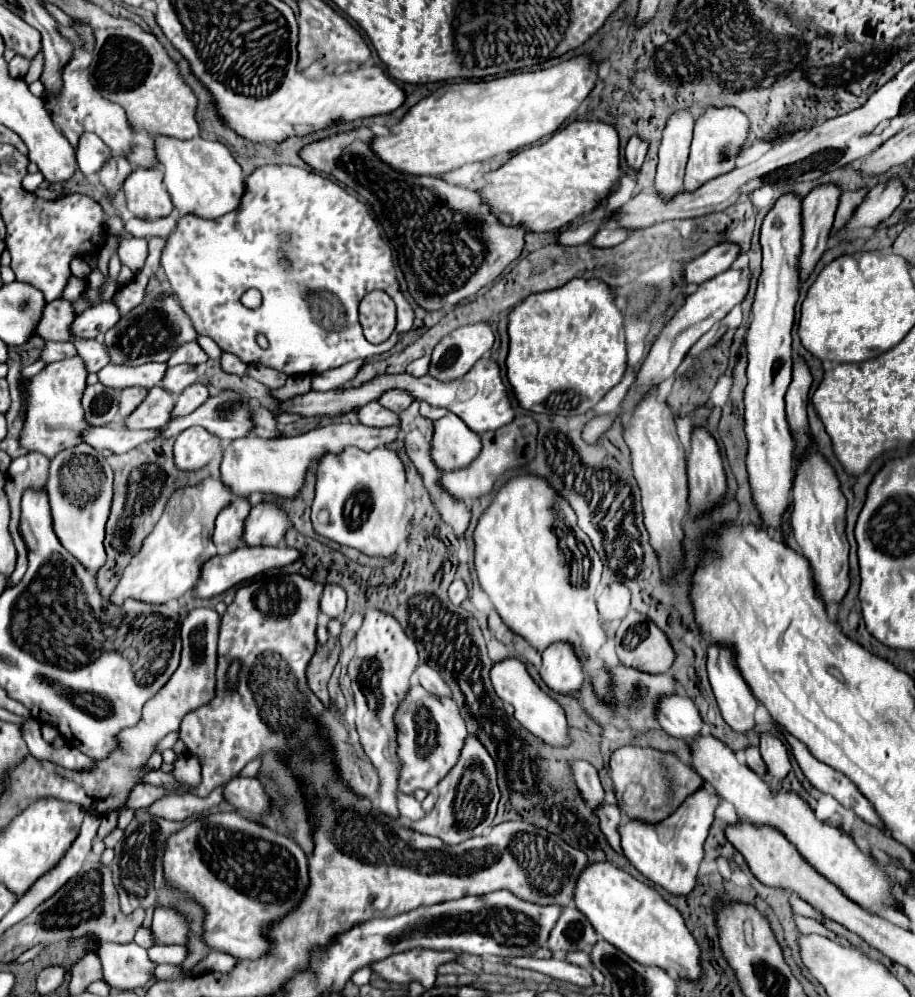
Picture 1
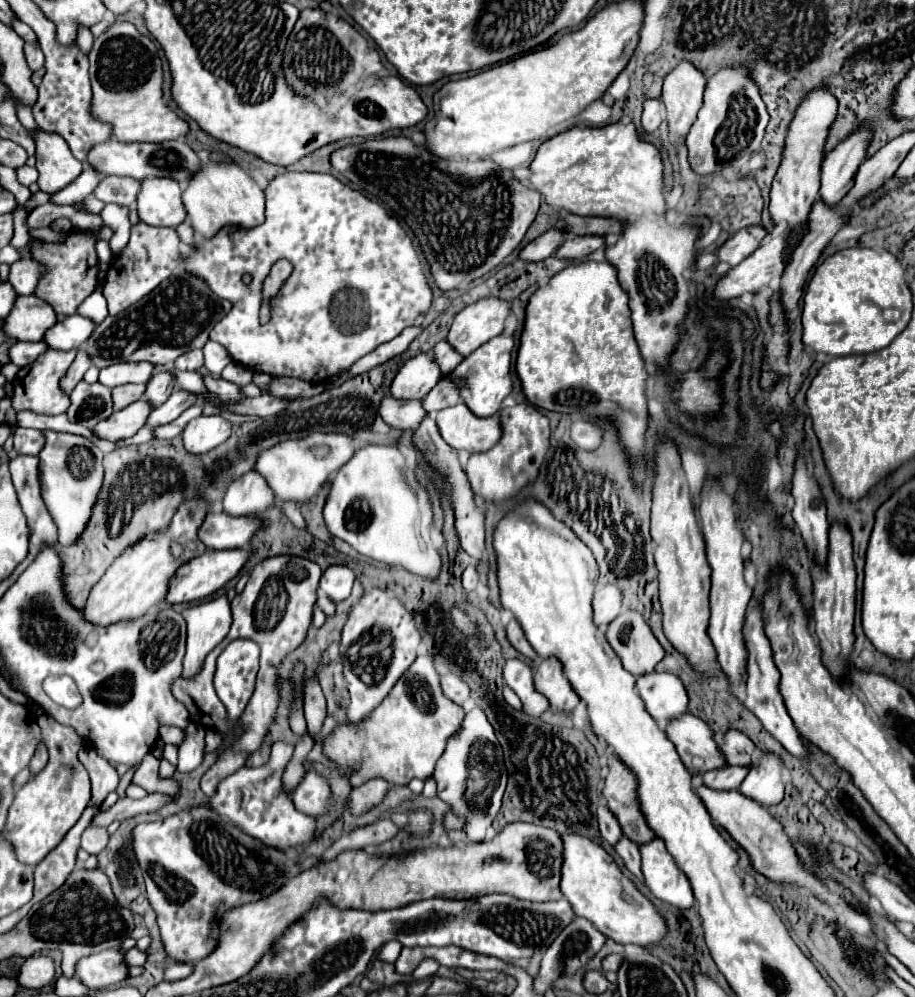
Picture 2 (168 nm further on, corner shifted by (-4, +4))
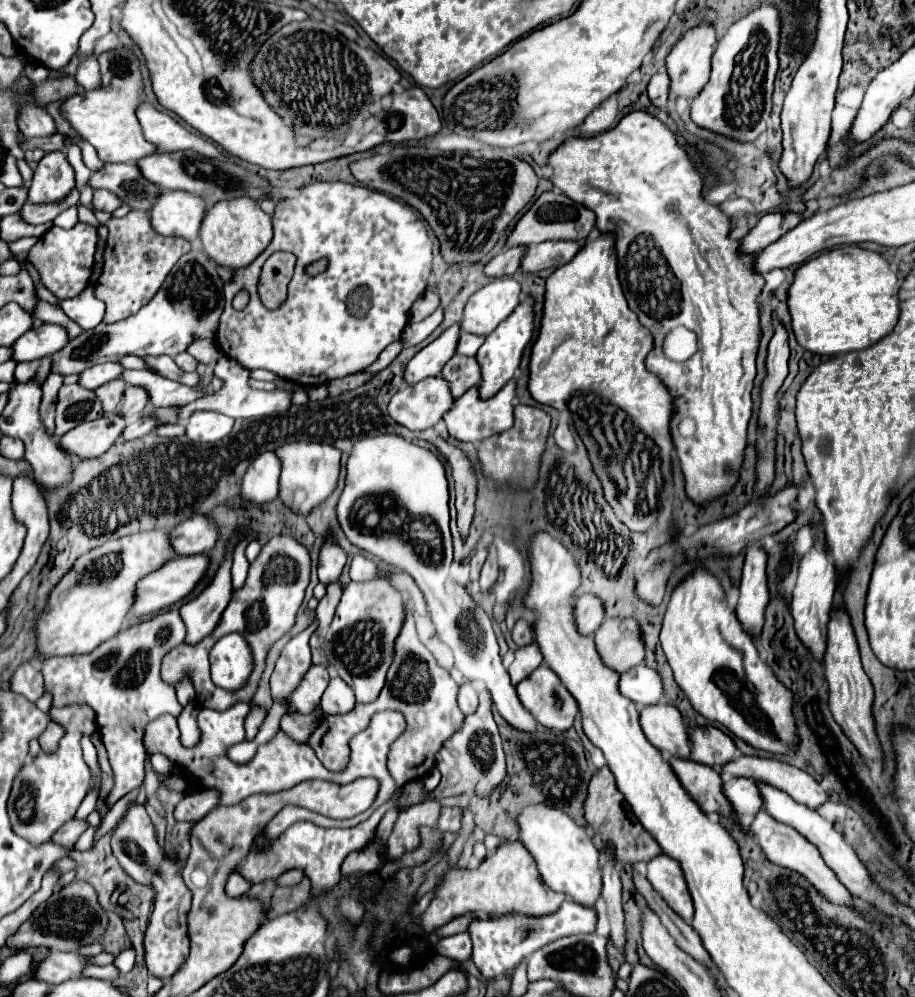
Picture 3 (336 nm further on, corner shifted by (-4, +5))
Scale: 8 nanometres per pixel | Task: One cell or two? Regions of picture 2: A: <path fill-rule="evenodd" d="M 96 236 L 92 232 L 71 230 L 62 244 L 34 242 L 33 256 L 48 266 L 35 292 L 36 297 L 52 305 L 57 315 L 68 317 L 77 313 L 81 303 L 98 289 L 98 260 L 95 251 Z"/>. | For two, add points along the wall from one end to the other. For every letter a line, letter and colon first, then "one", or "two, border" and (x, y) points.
A: one

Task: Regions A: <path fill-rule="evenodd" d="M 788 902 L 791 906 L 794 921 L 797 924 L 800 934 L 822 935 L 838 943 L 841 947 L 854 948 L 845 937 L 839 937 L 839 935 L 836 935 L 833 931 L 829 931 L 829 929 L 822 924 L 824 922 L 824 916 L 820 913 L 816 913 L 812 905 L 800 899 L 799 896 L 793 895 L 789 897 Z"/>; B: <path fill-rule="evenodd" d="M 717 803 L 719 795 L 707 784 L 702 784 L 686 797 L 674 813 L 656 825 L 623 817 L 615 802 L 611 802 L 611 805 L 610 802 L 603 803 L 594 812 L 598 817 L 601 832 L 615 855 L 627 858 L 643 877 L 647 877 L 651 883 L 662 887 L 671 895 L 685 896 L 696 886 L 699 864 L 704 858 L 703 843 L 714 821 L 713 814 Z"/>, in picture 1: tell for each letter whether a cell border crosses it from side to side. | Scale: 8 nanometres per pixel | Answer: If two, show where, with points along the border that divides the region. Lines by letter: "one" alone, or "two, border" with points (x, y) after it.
A: two, border (794, 915), (797, 913), (802, 916), (813, 917), (821, 924)
B: two, border (625, 818), (617, 830), (620, 835), (623, 857)

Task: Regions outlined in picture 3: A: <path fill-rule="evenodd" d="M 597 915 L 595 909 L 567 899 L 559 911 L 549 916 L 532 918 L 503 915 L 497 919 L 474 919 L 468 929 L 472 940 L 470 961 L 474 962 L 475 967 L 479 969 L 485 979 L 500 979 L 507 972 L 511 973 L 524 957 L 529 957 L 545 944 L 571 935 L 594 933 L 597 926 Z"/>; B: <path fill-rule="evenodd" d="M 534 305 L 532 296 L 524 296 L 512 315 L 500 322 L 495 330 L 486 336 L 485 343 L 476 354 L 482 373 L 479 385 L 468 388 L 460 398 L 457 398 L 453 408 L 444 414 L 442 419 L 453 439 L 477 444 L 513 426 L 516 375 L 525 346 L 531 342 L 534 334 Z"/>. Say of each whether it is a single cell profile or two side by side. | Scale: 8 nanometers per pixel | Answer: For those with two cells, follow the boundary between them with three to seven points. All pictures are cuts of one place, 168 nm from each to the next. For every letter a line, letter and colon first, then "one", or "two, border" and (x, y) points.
A: one
B: two, border (515, 376), (488, 398), (483, 398), (478, 393), (478, 385)

